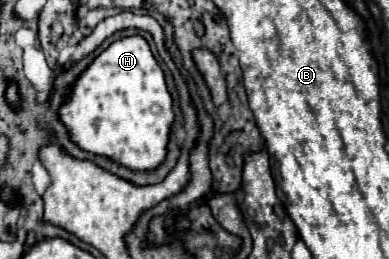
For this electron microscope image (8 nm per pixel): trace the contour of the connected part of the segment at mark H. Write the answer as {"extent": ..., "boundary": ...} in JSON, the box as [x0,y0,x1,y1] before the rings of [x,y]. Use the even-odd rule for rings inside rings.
{"extent":[58,35,174,171],"boundary":[[[140,35],[116,39],[108,45],[70,85],[70,93],[64,97],[58,109],[60,121],[66,125],[70,139],[88,153],[108,157],[122,167],[134,171],[154,171],[168,155],[170,129],[174,123],[172,95],[166,85],[166,75],[156,61],[150,45]]]}

